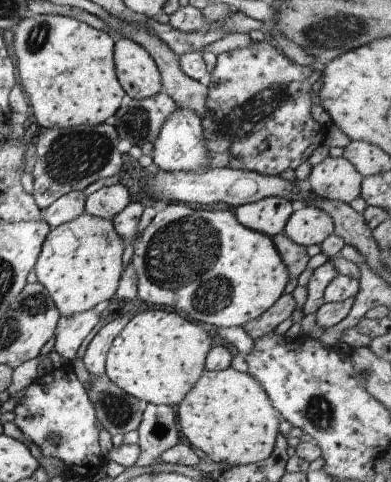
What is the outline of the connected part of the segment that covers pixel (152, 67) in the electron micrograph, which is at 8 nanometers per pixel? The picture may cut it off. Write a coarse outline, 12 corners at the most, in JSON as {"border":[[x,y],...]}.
{"border":[[116,38],[117,79],[130,99],[162,91],[155,60],[136,41]]}

